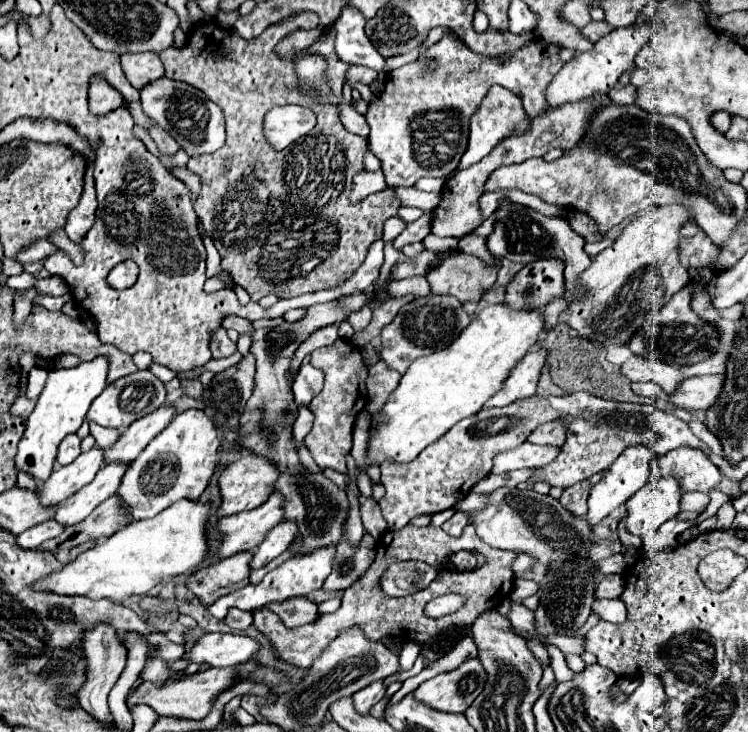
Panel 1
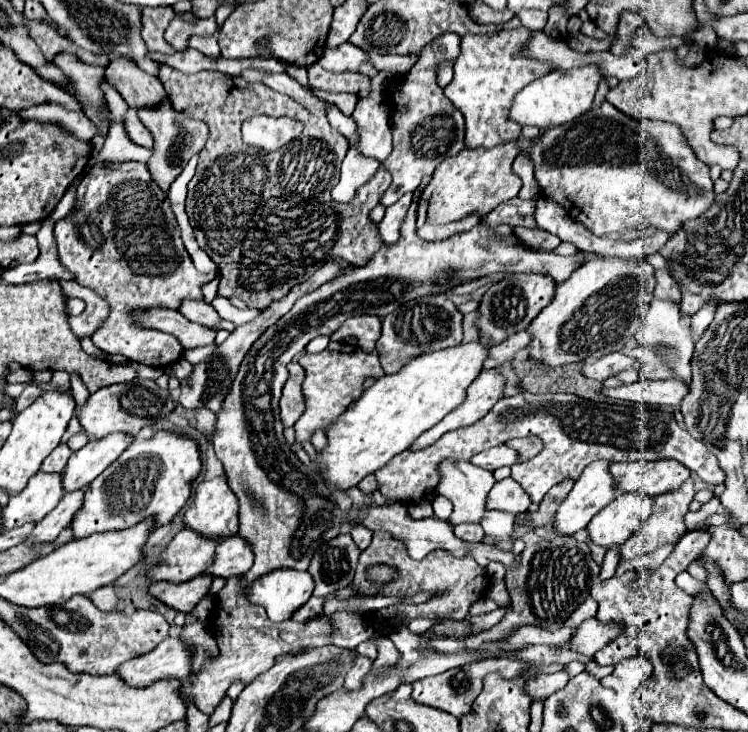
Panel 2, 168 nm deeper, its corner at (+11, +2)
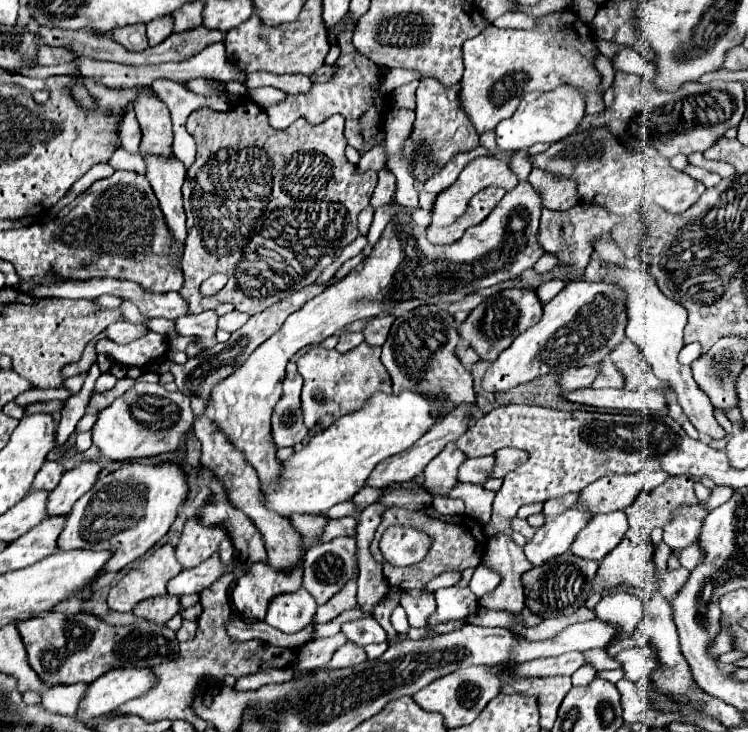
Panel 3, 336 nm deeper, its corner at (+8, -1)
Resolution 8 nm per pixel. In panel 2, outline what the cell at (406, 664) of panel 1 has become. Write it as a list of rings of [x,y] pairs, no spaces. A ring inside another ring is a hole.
[[[415,619],[415,621],[411,621],[407,627],[409,627],[409,631],[413,631],[415,635],[421,635],[421,633],[425,633],[429,627],[433,627],[435,623],[441,623],[441,621],[445,621],[445,619],[435,619],[435,621],[425,621],[425,619]]]

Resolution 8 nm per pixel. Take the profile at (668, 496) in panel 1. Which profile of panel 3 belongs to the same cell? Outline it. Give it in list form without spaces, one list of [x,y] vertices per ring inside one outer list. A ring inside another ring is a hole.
[[[622,510],[598,514],[576,536],[570,552],[584,560],[602,560],[626,534],[628,522]]]

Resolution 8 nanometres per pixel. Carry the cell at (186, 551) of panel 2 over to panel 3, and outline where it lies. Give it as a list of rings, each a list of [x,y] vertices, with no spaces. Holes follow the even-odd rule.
[[[164,544],[148,560],[138,560],[130,572],[110,590],[108,608],[130,612],[140,600],[166,594],[166,584],[180,572],[174,548]]]

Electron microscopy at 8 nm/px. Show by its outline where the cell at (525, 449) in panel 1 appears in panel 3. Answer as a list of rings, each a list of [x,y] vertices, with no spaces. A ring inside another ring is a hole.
[[[482,456],[482,458],[466,458],[460,464],[458,478],[460,482],[472,482],[472,484],[484,484],[488,480],[488,474],[494,466],[494,456]]]

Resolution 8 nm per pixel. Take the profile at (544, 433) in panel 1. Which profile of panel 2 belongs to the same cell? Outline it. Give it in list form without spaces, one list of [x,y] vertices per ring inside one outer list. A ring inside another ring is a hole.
[[[533,435],[533,437],[511,439],[507,445],[509,445],[509,447],[513,447],[515,451],[519,451],[521,461],[527,461],[527,459],[531,459],[531,457],[539,455],[539,453],[541,453],[541,449],[543,449],[543,447],[541,447],[541,439],[537,439],[535,435]]]

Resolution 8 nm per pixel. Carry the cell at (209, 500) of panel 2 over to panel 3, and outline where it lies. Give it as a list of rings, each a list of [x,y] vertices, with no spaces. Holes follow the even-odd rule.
[[[192,516],[182,530],[180,544],[176,548],[176,560],[182,568],[194,568],[208,560],[212,554],[220,554],[222,566],[232,562],[232,542],[220,526],[202,526],[198,516]]]

